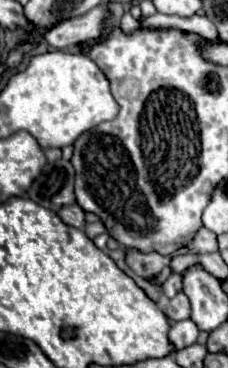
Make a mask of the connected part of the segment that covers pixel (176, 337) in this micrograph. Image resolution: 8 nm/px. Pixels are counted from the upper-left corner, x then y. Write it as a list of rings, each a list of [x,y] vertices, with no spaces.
[[[188,318],[188,320],[182,320],[182,322],[174,322],[172,324],[172,330],[170,330],[170,342],[174,344],[176,350],[184,348],[184,346],[190,346],[196,342],[198,338],[198,326]]]

